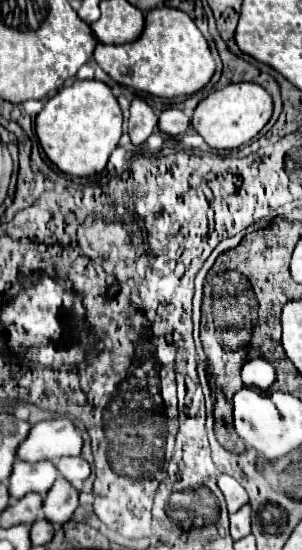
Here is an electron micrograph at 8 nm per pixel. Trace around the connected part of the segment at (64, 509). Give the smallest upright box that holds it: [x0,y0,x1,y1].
[42,477,80,525]

